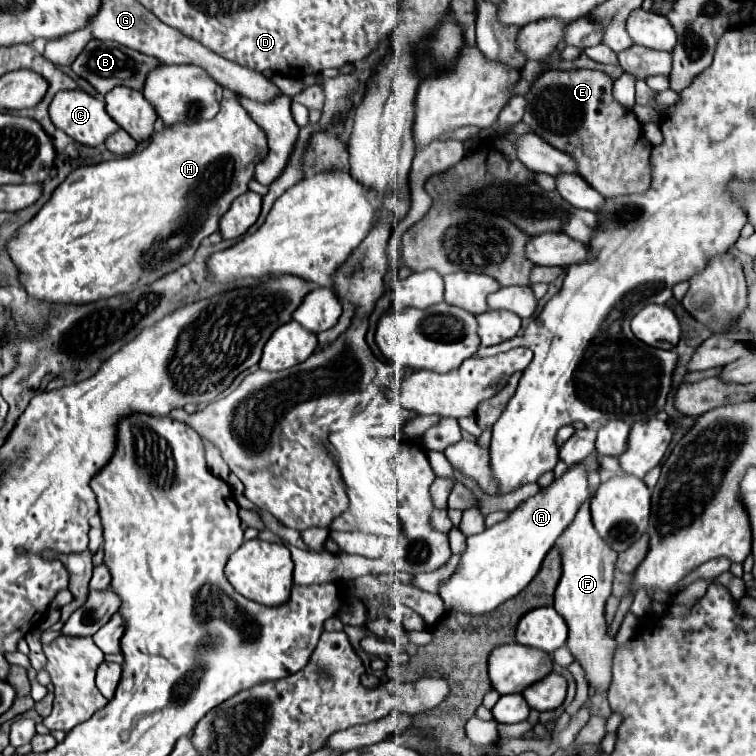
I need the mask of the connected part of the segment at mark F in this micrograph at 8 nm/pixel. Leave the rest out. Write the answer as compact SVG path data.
M589 502L581 506L571 526L563 532L563 536L559 536L557 548L561 550L563 576L555 590L555 610L563 616L569 628L567 648L575 662L581 664L587 684L593 686L595 692L605 692L611 684L611 656L617 646L615 636L609 634L605 620L605 604L611 596L617 552L611 550L593 528Z

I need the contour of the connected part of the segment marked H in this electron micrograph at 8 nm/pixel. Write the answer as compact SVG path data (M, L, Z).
M223 98L219 116L215 116L213 120L167 126L163 132L153 134L149 146L141 152L135 152L135 154L123 156L123 158L115 158L115 160L109 160L109 162L99 162L99 164L93 164L93 166L75 168L65 178L65 182L57 186L51 200L39 210L39 214L19 230L17 238L13 238L9 242L9 254L11 254L13 262L17 264L17 268L21 270L21 284L25 286L25 290L31 298L45 300L45 302L63 302L63 304L87 304L91 300L101 300L101 298L107 298L107 296L127 294L127 292L135 290L143 284L151 284L151 280L157 280L159 276L165 276L167 272L179 268L179 264L187 264L187 260L191 260L191 256L199 248L201 240L211 236L213 232L217 232L219 218L227 212L227 208L231 206L231 202L237 196L247 192L247 184L255 176L255 164L259 160L263 160L265 154L267 154L267 136L265 136L265 132L251 120L249 112L239 104L239 100Z

